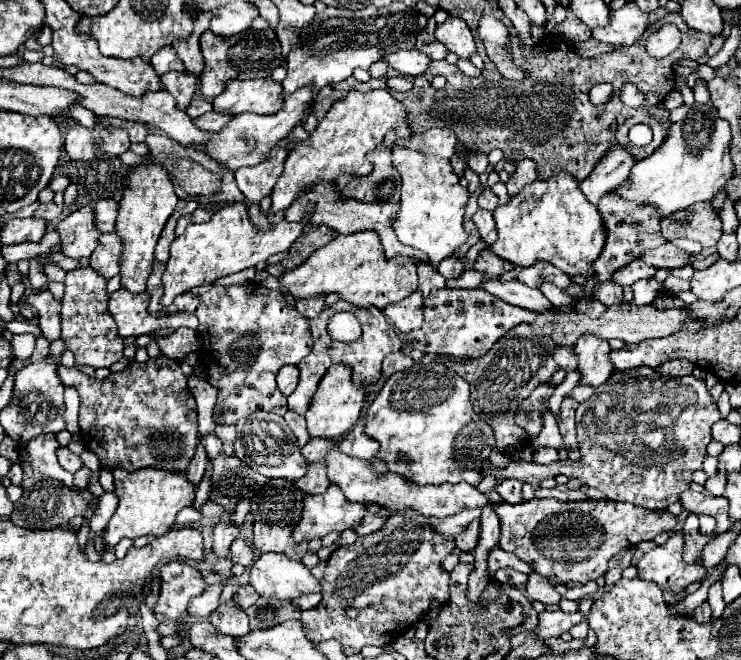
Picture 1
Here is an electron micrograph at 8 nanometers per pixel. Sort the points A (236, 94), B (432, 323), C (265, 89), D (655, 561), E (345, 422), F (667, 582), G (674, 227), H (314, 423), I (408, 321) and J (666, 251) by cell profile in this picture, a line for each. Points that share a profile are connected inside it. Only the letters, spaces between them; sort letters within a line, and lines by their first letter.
A C
B
D F
E H
G
I
J

